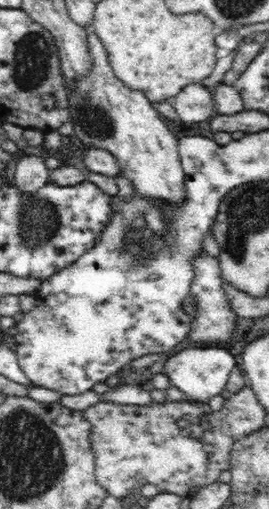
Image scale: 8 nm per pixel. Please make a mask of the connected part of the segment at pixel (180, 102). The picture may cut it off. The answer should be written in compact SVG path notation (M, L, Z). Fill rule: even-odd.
M198 83L186 86L177 96L167 101L176 109L177 115L183 123L204 122L204 120L210 120L216 115L213 92Z

